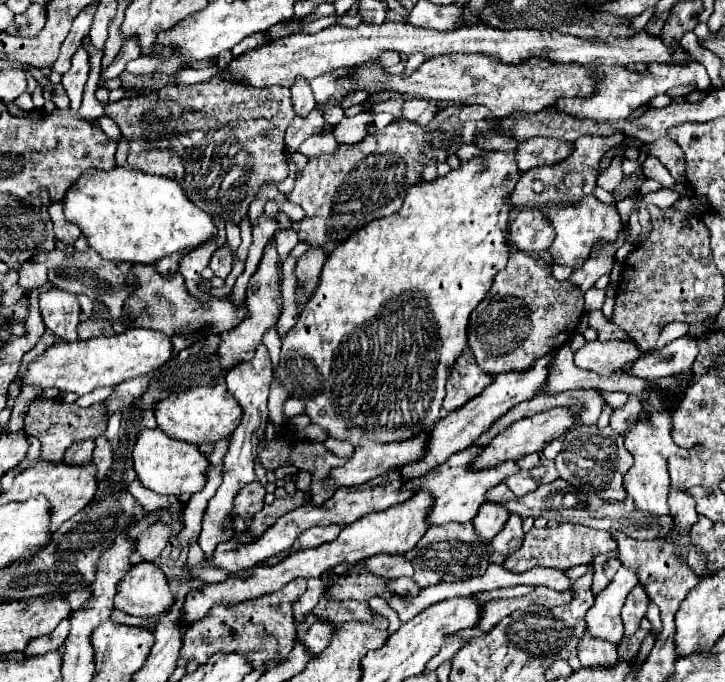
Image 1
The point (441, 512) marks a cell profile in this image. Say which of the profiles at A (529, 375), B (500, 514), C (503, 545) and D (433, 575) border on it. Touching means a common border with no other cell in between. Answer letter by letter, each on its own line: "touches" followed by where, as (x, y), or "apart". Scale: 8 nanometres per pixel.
A: touches (452, 454)
B: touches (477, 511)
C: apart
D: touches (452, 521)

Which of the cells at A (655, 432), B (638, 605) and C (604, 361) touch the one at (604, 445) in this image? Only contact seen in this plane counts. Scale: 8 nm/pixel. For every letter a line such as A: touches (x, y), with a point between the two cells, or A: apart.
A: touches (629, 467)
B: apart
C: apart

